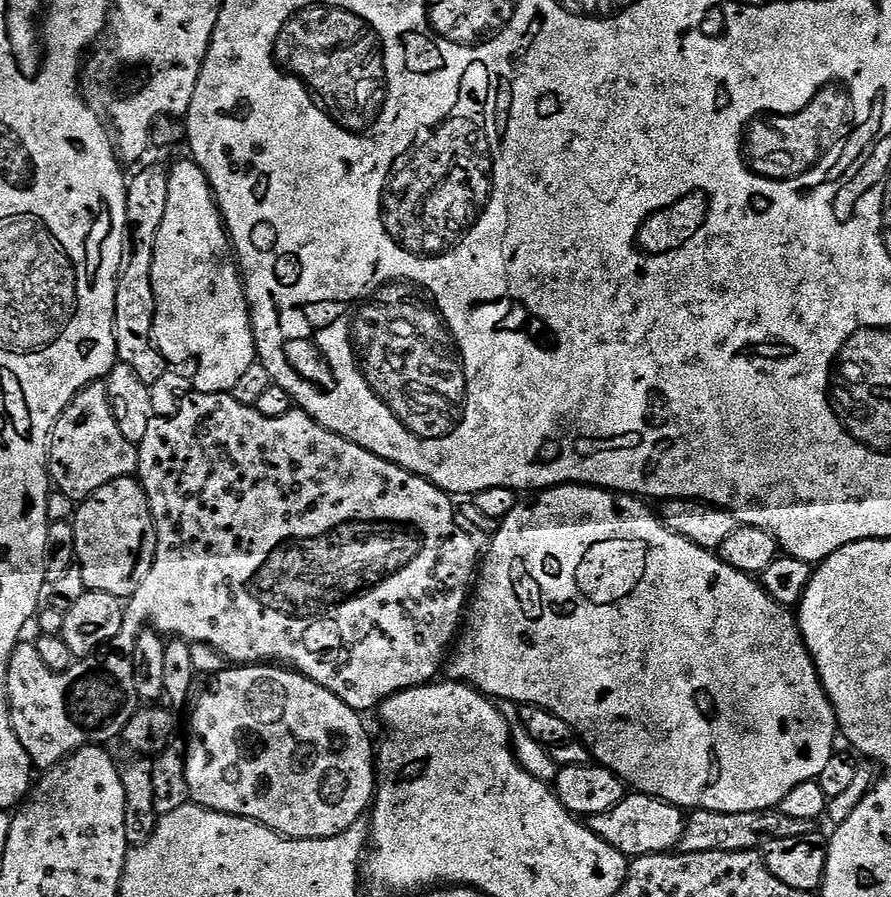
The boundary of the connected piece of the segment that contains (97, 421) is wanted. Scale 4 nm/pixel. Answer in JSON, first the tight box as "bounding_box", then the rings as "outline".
{"bounding_box":[48,382,137,496],"outline":[[[97,382],[81,387],[79,394],[59,413],[50,437],[48,471],[51,483],[55,487],[57,484],[68,496],[91,496],[110,481],[117,480],[122,474],[120,463],[124,456],[135,457],[137,452],[137,445],[128,440],[118,426],[107,383]]]}

